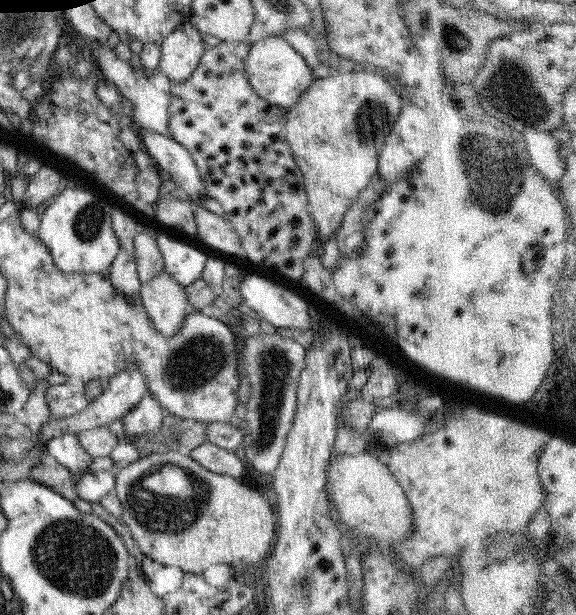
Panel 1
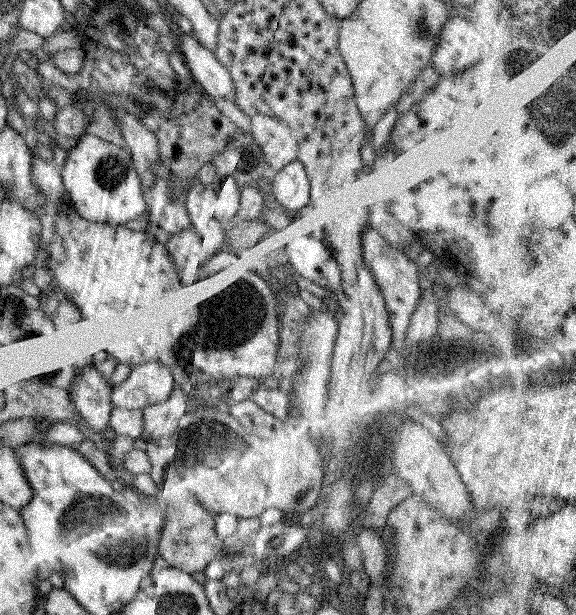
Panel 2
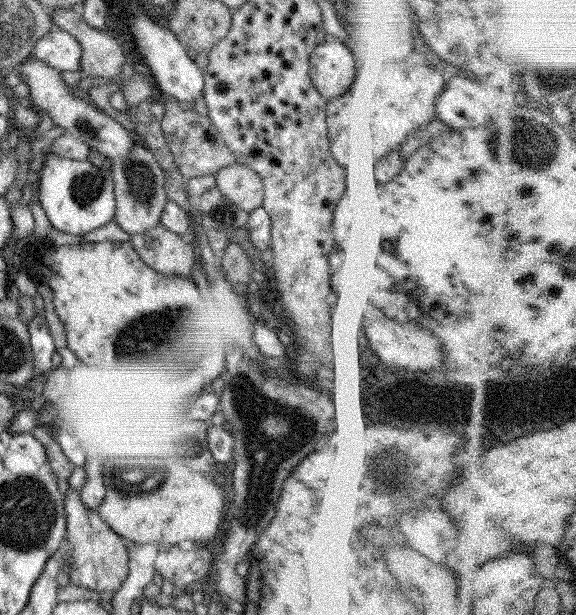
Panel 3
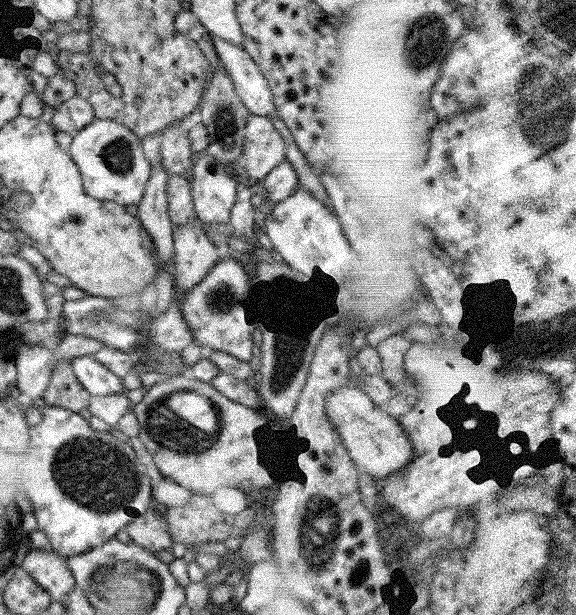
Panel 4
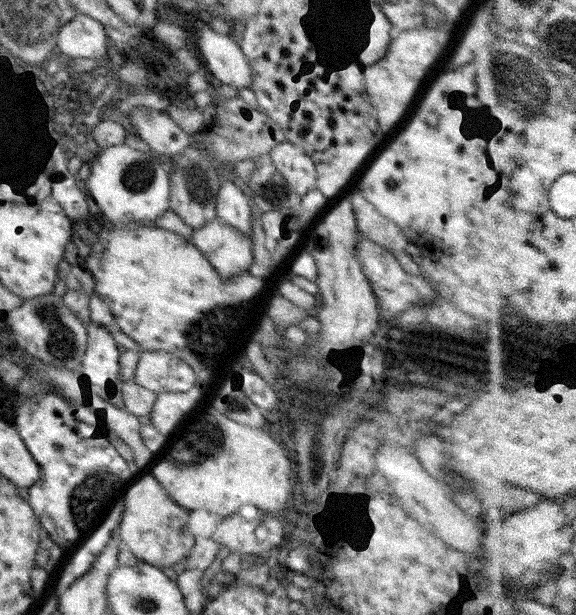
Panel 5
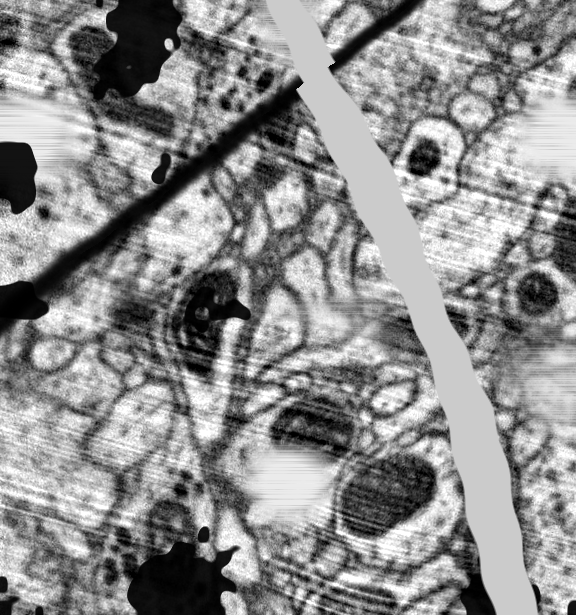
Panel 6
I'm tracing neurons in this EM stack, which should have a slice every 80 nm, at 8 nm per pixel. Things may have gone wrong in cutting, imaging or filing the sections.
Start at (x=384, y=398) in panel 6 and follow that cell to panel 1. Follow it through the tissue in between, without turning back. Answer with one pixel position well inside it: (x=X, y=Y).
(x=66, y=449)

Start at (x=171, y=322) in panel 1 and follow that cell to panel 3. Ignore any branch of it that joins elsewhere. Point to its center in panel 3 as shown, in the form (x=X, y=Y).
(x=171, y=254)

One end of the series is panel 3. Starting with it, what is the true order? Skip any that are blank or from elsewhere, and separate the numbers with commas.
3, 5, 2, 1, 4, 6

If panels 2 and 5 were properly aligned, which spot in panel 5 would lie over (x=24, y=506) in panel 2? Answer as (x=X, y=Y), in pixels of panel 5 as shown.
(x=39, y=483)

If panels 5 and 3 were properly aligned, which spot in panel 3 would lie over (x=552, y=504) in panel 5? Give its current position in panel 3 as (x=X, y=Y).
(x=521, y=560)

